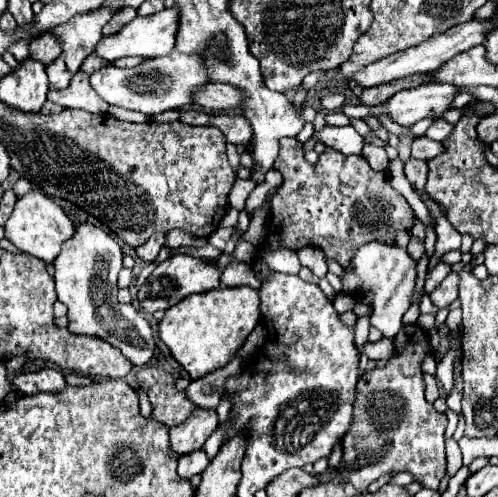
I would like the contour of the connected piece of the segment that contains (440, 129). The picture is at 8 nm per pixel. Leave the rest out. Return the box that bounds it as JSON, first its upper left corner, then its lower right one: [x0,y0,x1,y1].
[426,120,452,142]

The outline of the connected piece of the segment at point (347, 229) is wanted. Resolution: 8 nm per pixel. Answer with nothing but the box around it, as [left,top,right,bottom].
[260,138,416,268]

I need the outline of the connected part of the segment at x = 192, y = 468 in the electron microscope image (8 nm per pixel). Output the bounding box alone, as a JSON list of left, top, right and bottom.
[178,450,208,480]

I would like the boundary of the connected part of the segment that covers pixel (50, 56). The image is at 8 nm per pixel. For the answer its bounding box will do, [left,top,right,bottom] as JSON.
[30,34,60,66]

